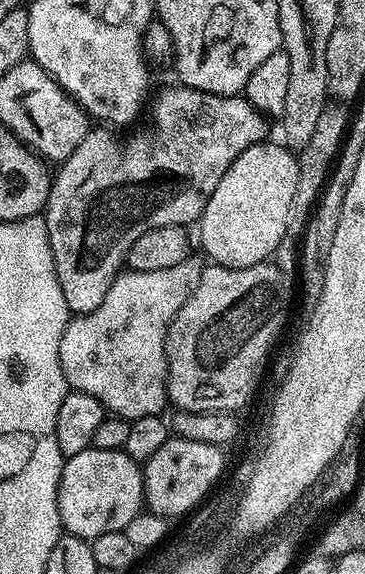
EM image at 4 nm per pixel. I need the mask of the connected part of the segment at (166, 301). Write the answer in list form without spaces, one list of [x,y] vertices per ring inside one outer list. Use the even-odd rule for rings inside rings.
[[[198,257],[186,258],[181,260],[181,264],[173,264],[173,268],[161,268],[157,272],[120,272],[115,275],[105,300],[101,300],[93,312],[80,314],[68,321],[61,338],[59,355],[71,390],[80,390],[93,396],[102,403],[104,411],[128,420],[164,413],[163,409],[169,406],[167,336],[171,332],[171,322],[189,300],[203,275],[205,262]]]

